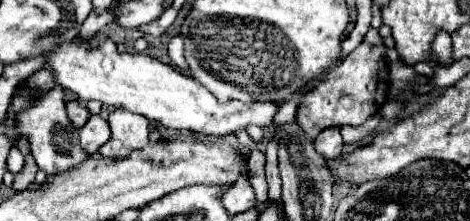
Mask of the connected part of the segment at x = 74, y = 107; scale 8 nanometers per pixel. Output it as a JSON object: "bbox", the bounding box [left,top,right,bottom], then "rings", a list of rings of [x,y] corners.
{"bbox":[66,101,90,127],"rings":[[[70,101],[66,105],[66,111],[68,111],[68,119],[72,121],[72,125],[78,125],[78,127],[82,127],[88,121],[88,117],[90,117],[86,107],[80,101]]]}

